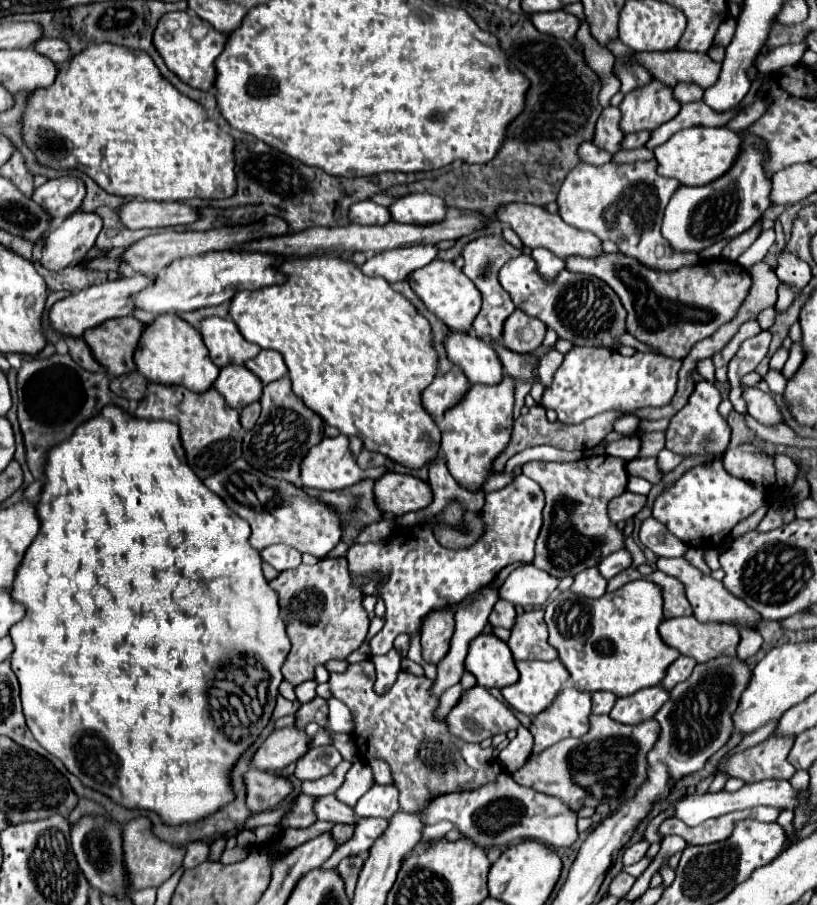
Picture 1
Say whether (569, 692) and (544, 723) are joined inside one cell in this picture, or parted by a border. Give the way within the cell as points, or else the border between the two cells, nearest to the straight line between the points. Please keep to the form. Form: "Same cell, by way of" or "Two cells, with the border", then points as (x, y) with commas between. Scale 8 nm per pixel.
Same cell, by way of (558, 715)

